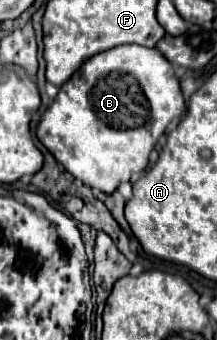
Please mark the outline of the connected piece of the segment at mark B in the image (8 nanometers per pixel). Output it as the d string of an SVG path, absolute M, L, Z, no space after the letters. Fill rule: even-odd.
M137 44L115 46L85 60L81 68L61 86L57 98L37 124L37 138L73 178L81 180L89 188L113 194L121 182L129 182L131 176L141 174L147 168L149 154L153 152L159 136L175 116L183 114L183 110L185 100L179 80L173 66L159 50Z

